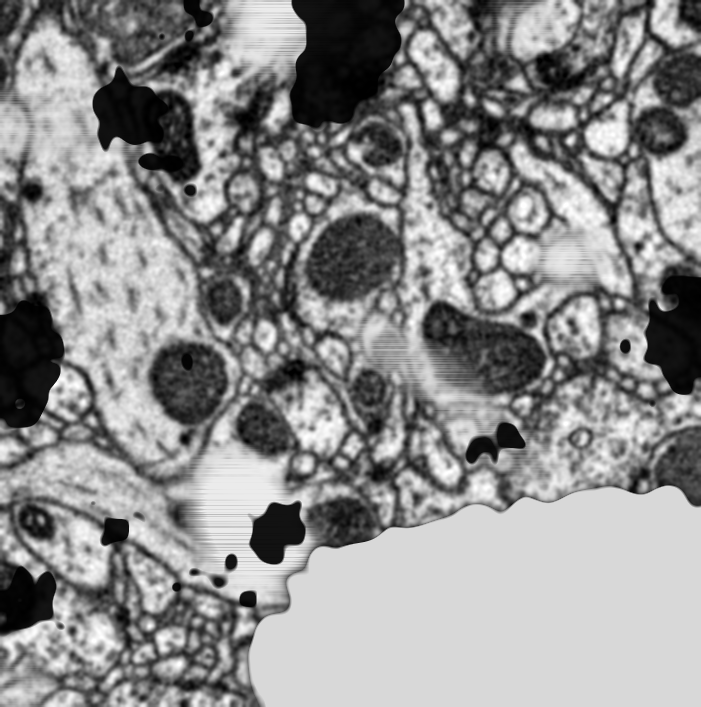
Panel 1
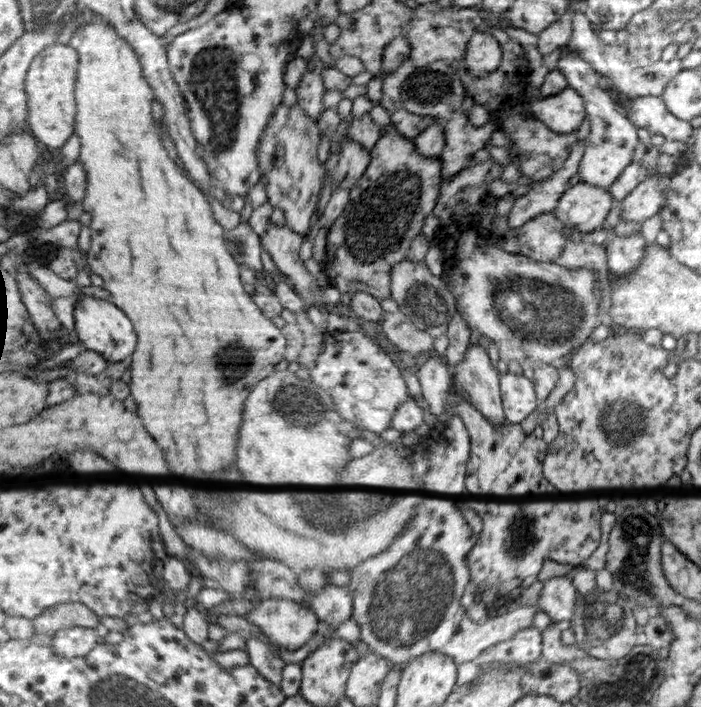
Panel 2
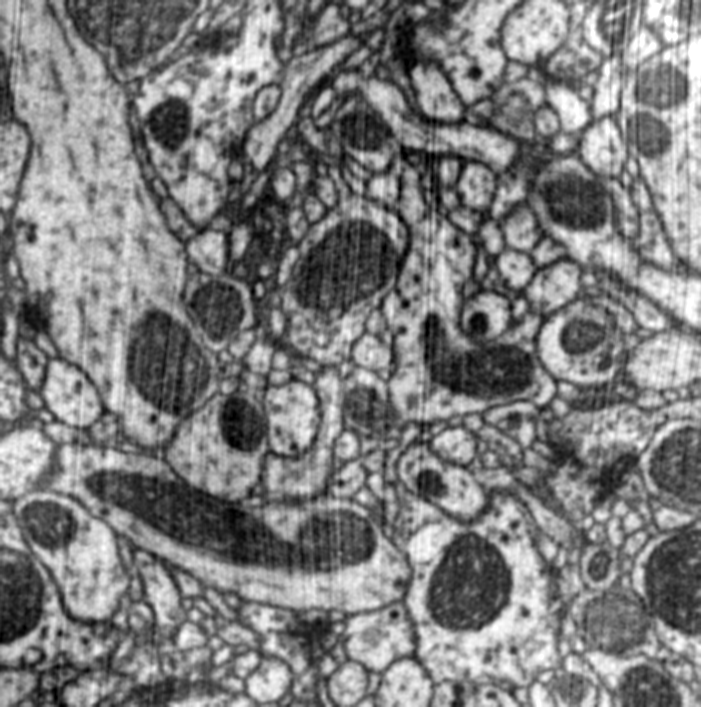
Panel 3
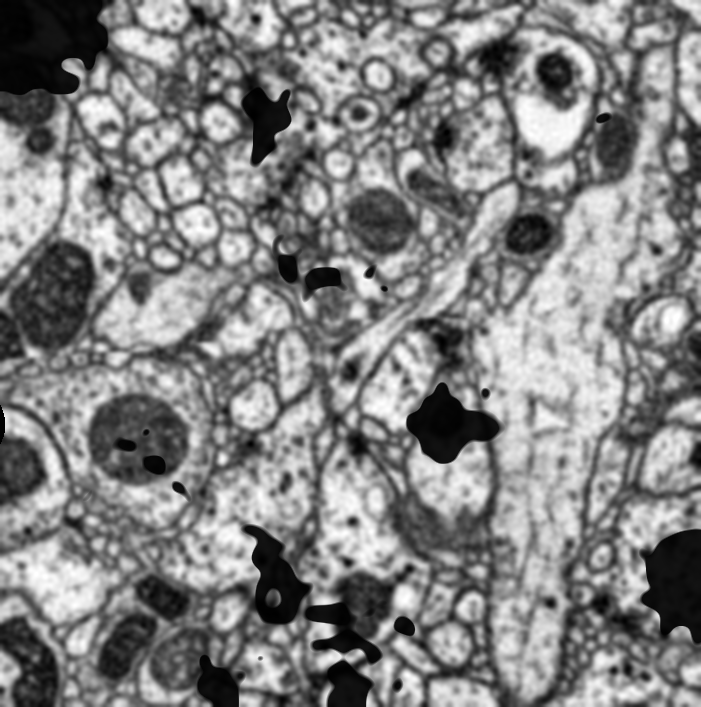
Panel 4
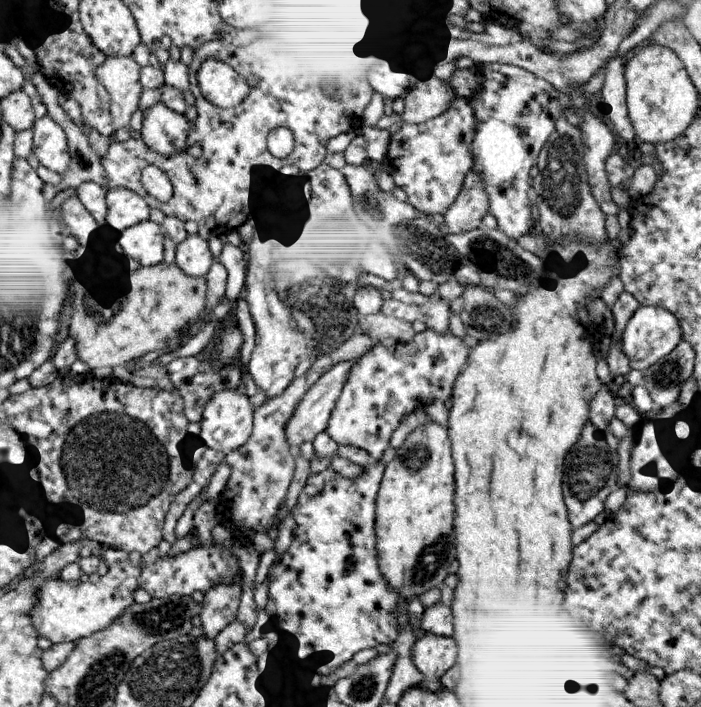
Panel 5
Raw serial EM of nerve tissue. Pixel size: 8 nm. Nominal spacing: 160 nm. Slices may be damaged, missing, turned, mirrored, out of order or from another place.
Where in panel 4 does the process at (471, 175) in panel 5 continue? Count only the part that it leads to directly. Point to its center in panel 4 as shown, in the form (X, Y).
(353, 363)

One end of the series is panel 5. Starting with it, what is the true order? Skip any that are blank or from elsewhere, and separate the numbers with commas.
5, 4, 2, 1, 3

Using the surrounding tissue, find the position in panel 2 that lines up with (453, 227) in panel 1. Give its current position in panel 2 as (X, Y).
(503, 182)

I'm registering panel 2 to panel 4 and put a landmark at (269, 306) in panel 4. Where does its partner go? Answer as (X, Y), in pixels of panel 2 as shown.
(504, 285)

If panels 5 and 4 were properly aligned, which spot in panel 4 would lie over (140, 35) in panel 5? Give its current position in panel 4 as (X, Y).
(188, 9)

